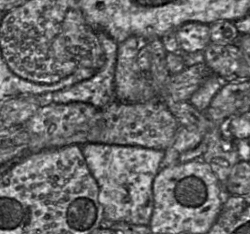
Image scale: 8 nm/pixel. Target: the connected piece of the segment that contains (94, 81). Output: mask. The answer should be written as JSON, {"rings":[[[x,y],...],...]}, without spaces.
{"rings":[[[107,34],[101,37],[105,64],[92,78],[78,82],[63,90],[53,92],[53,102],[61,104],[84,102],[100,109],[115,100],[114,80],[118,42]]]}

